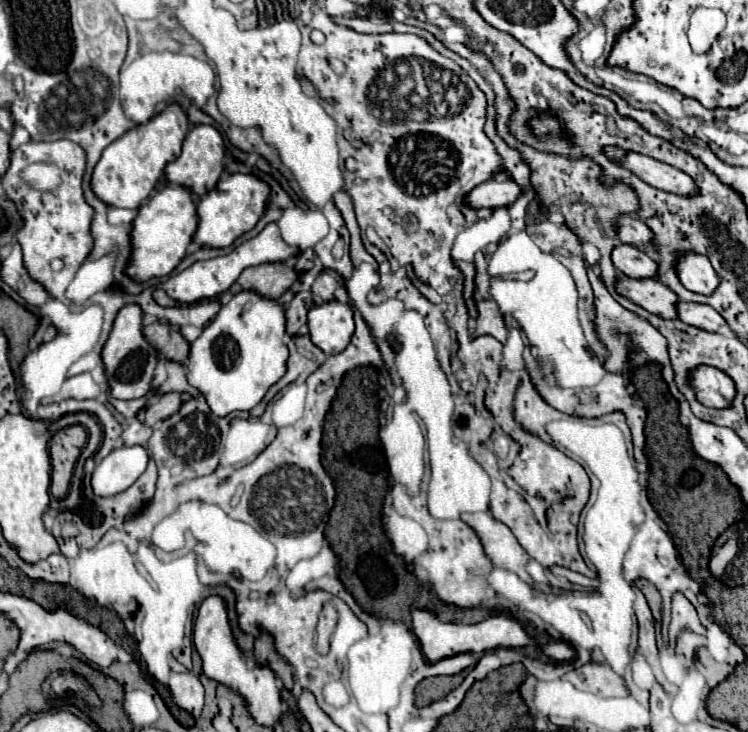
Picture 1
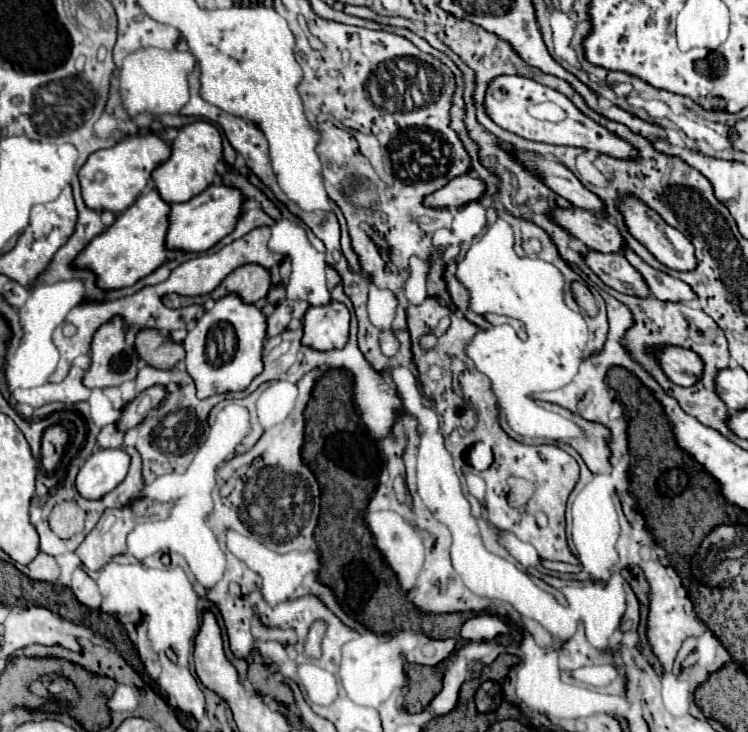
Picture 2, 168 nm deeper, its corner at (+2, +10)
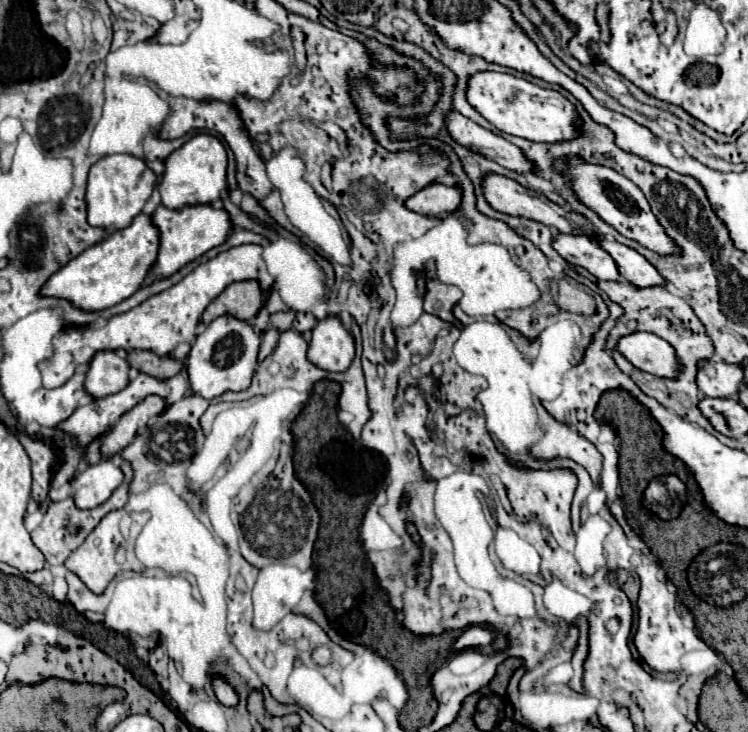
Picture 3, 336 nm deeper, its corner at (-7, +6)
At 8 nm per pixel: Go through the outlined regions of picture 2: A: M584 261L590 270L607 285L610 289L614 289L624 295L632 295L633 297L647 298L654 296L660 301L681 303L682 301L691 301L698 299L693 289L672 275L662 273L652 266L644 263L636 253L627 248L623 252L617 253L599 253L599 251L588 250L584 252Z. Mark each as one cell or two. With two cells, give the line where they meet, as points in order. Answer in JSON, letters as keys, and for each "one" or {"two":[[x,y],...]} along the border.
{"A":{"two":[[622,252],[625,258],[643,277],[652,295]]}}

